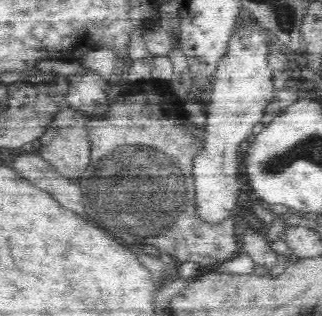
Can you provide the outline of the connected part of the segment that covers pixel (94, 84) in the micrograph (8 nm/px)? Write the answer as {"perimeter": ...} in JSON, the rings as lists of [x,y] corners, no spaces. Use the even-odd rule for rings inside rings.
{"perimeter":[[[86,71],[70,79],[63,102],[86,115],[92,111],[98,113],[108,101],[108,89],[110,83],[102,75]]]}

